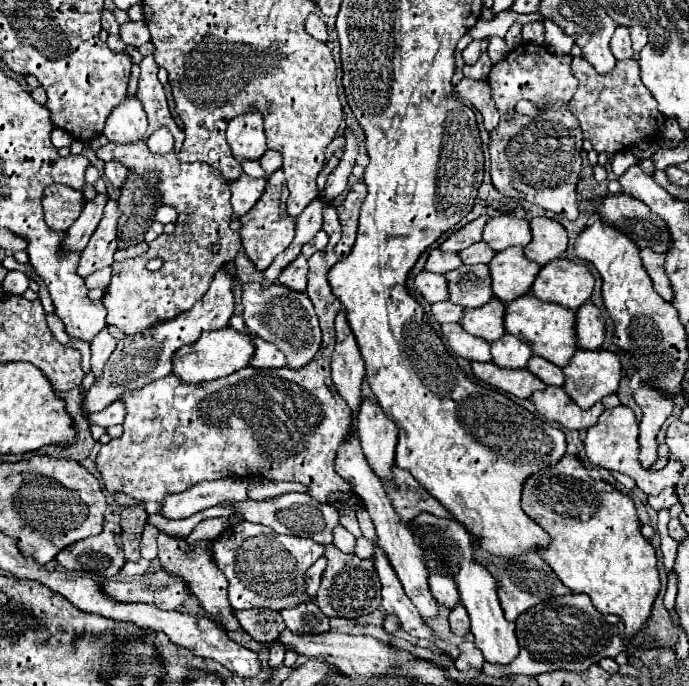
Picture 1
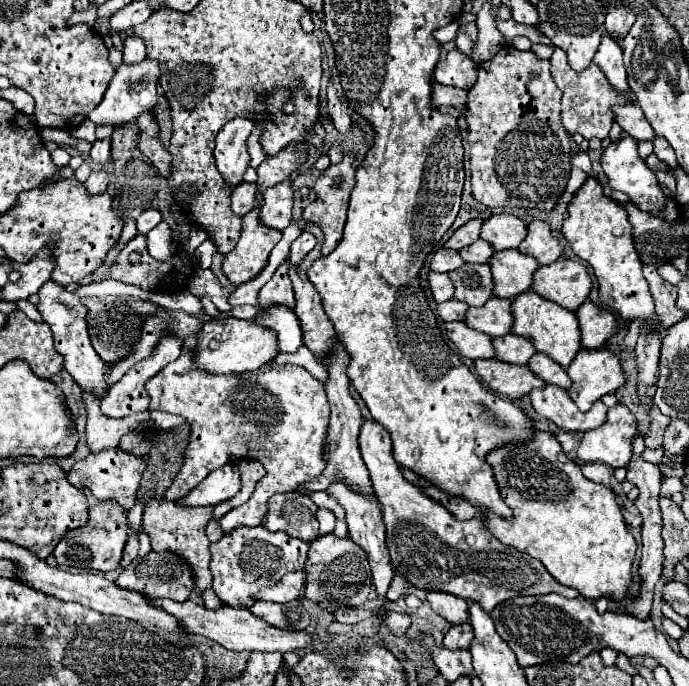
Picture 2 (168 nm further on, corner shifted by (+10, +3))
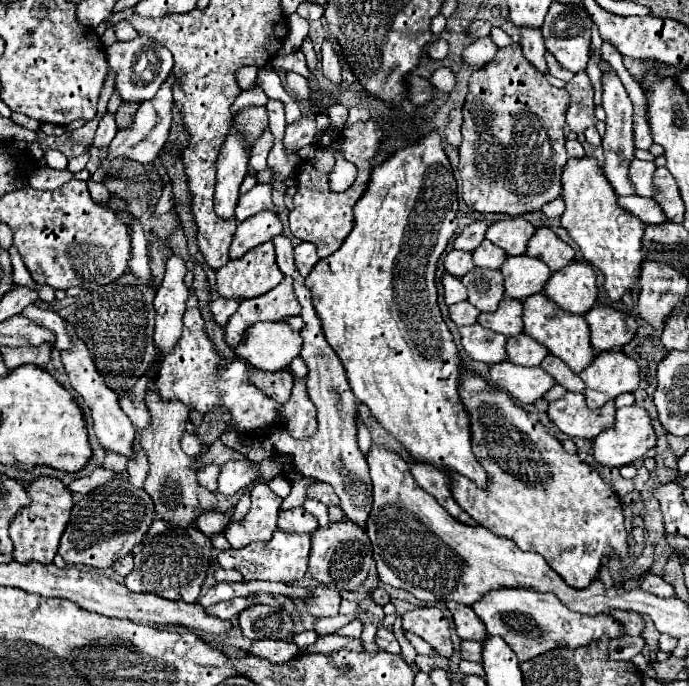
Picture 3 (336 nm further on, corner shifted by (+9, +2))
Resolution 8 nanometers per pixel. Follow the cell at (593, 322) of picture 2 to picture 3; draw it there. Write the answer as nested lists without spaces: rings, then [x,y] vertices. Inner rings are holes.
[[[595,305],[585,315],[585,319],[591,327],[591,345],[597,353],[619,349],[627,345],[637,333],[637,321],[615,307]]]

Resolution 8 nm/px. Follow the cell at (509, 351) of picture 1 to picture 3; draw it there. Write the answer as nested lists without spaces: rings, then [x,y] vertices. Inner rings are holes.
[[[525,333],[507,339],[507,359],[515,365],[539,365],[545,355],[549,355],[549,351]]]

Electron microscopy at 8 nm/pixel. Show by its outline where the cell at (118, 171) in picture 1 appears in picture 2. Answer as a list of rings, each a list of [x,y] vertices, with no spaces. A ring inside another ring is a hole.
[[[96,140],[90,152],[94,164],[98,166],[106,166],[110,162],[110,142],[108,140]]]

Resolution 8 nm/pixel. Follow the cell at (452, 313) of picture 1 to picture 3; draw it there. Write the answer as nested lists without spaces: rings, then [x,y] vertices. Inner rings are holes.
[[[461,301],[461,303],[455,303],[449,307],[449,317],[451,321],[461,327],[461,325],[473,325],[477,323],[477,317],[479,317],[479,309],[473,307],[469,301]]]

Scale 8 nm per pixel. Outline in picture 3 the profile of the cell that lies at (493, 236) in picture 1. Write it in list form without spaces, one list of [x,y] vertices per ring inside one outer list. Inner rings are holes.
[[[513,217],[505,221],[495,221],[487,229],[487,239],[501,247],[507,255],[523,255],[529,239],[533,237],[535,227],[523,217]]]

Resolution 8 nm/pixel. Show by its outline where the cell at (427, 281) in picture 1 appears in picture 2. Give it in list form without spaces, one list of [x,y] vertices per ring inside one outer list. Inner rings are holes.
[[[428,272],[428,284],[430,284],[432,296],[436,302],[444,302],[444,300],[452,298],[452,282],[446,274]]]

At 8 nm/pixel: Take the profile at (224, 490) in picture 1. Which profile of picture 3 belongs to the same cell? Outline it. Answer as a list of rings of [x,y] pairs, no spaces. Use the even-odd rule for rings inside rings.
[[[227,461],[221,465],[219,473],[219,491],[225,495],[233,495],[243,487],[251,487],[261,477],[259,469],[245,461]]]

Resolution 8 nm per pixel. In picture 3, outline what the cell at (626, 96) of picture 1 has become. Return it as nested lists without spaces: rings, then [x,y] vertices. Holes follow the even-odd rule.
[[[581,71],[565,85],[565,89],[571,95],[571,103],[567,109],[569,129],[579,135],[587,127],[597,125],[597,117],[593,113],[593,89],[591,89],[589,77]]]

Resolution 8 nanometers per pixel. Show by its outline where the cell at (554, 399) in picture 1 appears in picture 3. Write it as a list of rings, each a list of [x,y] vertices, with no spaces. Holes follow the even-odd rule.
[[[567,393],[549,403],[547,415],[565,435],[595,439],[601,431],[615,425],[615,401],[605,403],[601,409],[589,409],[583,393]]]

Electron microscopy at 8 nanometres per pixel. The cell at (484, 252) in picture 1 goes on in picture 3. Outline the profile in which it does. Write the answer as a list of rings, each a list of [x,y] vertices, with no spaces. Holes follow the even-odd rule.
[[[487,239],[481,243],[481,247],[477,247],[473,251],[475,265],[485,267],[485,269],[501,269],[505,259],[507,259],[507,253],[501,247],[497,247],[491,241],[487,241]]]

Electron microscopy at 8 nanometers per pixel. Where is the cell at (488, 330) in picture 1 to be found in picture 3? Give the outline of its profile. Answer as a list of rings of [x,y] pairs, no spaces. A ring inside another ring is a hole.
[[[503,299],[497,311],[479,315],[479,325],[505,337],[519,335],[523,333],[523,303],[517,299]]]

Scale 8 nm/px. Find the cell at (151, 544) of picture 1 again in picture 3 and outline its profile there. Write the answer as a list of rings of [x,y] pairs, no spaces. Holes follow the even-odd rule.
[[[131,553],[125,555],[125,557],[121,557],[121,559],[117,559],[117,561],[113,563],[113,571],[115,571],[117,575],[121,575],[121,577],[127,577],[127,575],[131,573],[131,569],[133,569],[133,555],[131,555]]]

